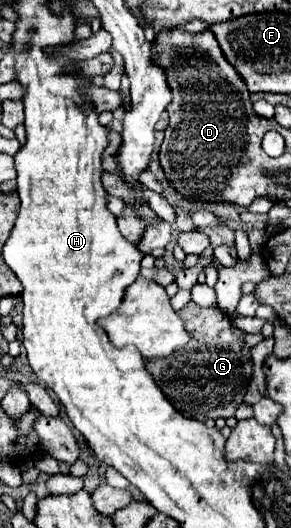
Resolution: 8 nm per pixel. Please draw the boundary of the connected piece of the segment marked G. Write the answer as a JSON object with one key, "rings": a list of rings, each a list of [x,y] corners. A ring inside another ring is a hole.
{"rings":[[[188,302],[178,310],[178,316],[184,320],[190,342],[174,350],[168,358],[146,360],[146,370],[180,414],[200,422],[234,416],[236,408],[242,404],[242,392],[252,378],[250,348],[244,346],[244,332],[234,328],[218,306],[200,308],[198,304]]]}

